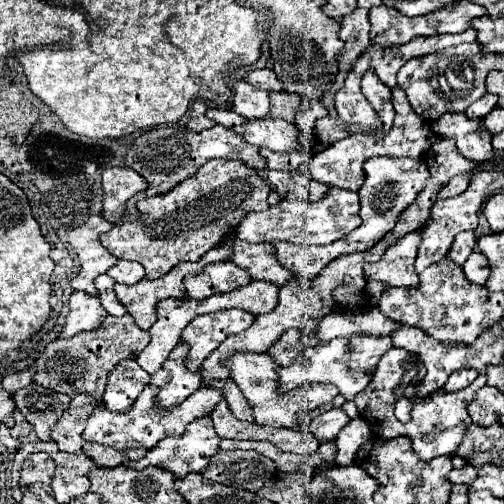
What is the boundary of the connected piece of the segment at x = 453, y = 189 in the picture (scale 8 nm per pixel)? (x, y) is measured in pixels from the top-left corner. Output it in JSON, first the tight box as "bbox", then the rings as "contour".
{"bbox":[438,174,472,198],"contour":[[[458,174],[458,176],[454,176],[454,178],[448,182],[448,186],[444,186],[444,190],[440,190],[440,196],[438,196],[438,198],[450,198],[450,196],[462,194],[462,192],[468,188],[470,180],[472,180],[472,176],[468,176],[468,174]]]}

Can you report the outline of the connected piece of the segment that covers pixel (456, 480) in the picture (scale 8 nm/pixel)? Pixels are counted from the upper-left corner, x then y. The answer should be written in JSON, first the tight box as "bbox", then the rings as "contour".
{"bbox":[448,464,476,484],"contour":[[[466,464],[464,468],[460,468],[460,470],[452,470],[450,474],[448,474],[448,480],[450,480],[450,484],[472,484],[474,480],[476,480],[476,468],[472,466],[472,464]]]}

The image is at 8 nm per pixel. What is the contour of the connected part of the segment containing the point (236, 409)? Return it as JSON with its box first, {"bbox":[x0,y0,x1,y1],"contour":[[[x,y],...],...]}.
{"bbox":[206,378,254,422],"contour":[[[226,378],[226,380],[212,380],[212,382],[206,386],[224,390],[224,396],[226,396],[226,400],[228,400],[228,406],[230,406],[232,414],[234,414],[238,420],[254,422],[252,410],[250,410],[250,406],[248,406],[246,398],[242,396],[240,388],[238,388],[230,378]]]}

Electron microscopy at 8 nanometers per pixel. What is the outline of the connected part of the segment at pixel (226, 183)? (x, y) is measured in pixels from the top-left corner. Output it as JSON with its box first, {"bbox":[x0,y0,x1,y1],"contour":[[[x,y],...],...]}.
{"bbox":[100,160,270,278],"contour":[[[208,160],[192,178],[178,184],[174,190],[150,196],[138,202],[138,218],[112,226],[100,236],[102,246],[122,260],[140,262],[146,278],[160,278],[178,262],[196,262],[214,244],[222,244],[226,236],[236,234],[240,220],[248,212],[270,208],[270,186],[240,160]]]}

